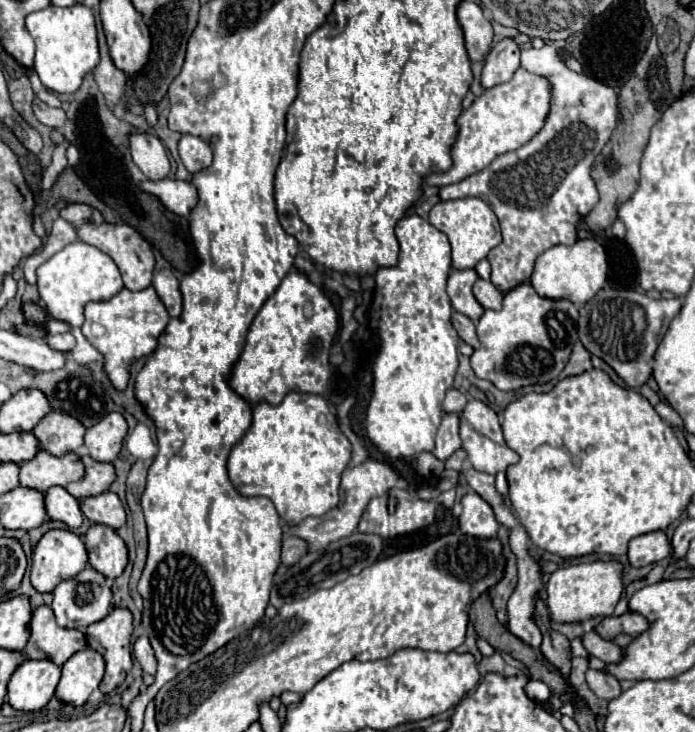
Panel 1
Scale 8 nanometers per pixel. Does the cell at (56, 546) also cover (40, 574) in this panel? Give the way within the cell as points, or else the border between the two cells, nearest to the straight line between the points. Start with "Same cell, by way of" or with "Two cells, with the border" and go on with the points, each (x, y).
Same cell, by way of (48, 561)

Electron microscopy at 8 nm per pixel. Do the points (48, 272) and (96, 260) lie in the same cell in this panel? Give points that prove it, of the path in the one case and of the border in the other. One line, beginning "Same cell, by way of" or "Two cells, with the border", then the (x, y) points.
Same cell, by way of (71, 268)

